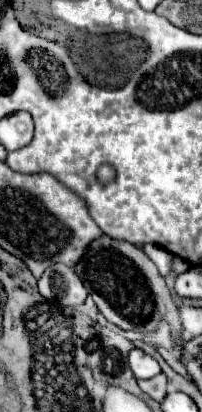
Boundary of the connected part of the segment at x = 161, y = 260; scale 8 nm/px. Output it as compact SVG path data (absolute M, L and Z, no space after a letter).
M147 244L147 246L145 246L145 254L157 264L161 276L169 274L169 270L171 270L171 258L173 258L173 256L167 254L167 250L163 250L163 248L159 248L159 246Z

